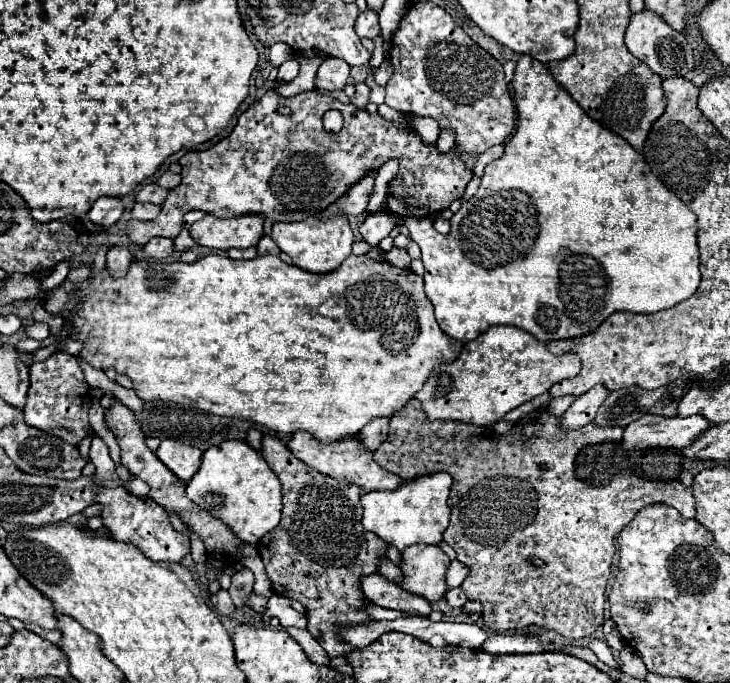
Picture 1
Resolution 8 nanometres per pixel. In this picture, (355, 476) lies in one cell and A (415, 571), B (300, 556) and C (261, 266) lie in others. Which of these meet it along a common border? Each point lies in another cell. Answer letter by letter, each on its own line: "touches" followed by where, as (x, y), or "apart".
A: apart
B: touches (321, 472)
C: touches (320, 440)

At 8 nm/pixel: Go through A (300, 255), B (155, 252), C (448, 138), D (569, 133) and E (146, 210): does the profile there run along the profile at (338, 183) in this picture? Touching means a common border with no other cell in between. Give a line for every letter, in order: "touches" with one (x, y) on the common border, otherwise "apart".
A: touches (295, 220)
B: touches (160, 236)
C: touches (441, 152)
D: touches (416, 217)
E: touches (148, 219)

